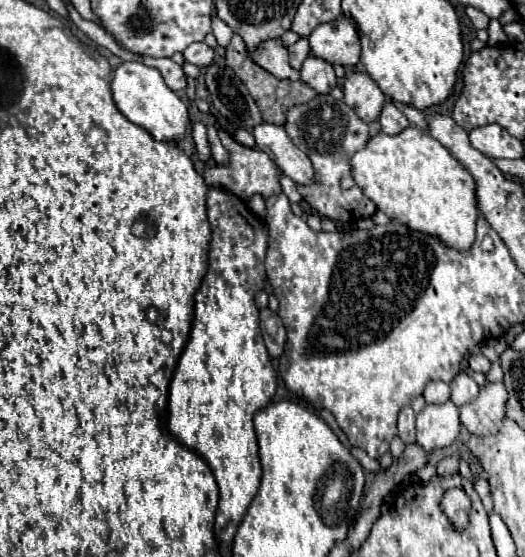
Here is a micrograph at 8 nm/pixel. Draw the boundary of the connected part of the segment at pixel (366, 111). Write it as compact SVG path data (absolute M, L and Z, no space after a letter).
M356 71L350 73L344 81L344 103L354 109L354 113L364 123L372 123L374 119L378 119L386 103L386 95L380 91L380 87L372 81L368 73Z

